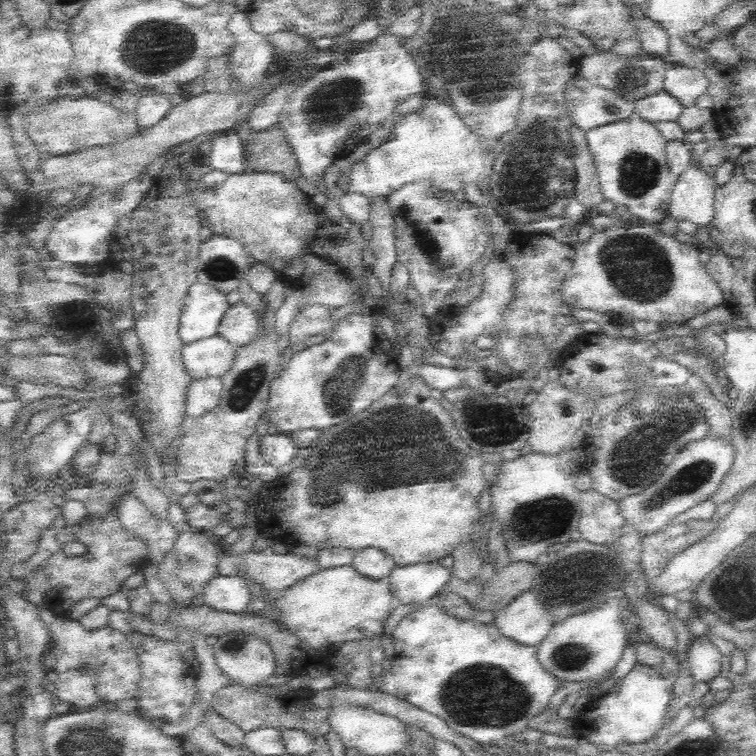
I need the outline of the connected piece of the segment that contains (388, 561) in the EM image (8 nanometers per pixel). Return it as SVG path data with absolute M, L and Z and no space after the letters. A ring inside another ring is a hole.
M364 548L364 550L354 552L352 566L364 578L386 580L392 574L392 570L396 568L396 562L390 554L386 554L380 548Z

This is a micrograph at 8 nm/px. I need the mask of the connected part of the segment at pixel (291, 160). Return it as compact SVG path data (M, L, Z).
M240 124L236 132L242 140L248 170L280 174L286 182L296 184L300 178L300 164L292 152L286 132L280 130L280 126L272 126L264 132L254 132L246 124Z

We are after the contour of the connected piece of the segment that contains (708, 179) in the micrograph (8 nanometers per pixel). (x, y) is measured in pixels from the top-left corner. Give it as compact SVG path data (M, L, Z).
M692 164L684 174L678 176L678 182L670 200L670 216L678 222L694 222L698 228L706 228L714 218L718 184L710 174Z

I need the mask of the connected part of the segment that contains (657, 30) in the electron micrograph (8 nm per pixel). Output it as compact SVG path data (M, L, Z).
M648 18L636 20L636 36L634 38L640 40L644 56L656 56L656 58L668 56L670 36L660 24L654 24Z

